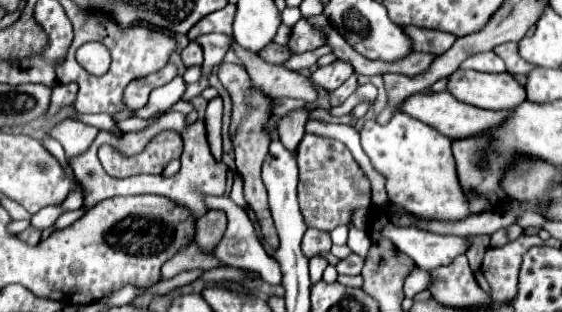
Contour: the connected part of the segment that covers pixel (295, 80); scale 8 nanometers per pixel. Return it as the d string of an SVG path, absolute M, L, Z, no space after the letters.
M232 43L232 51L240 57L242 65L252 77L254 87L262 89L266 95L292 97L292 99L302 99L308 103L316 99L316 89L312 89L308 77L288 71L284 67L260 61L258 55L254 55L248 49L242 49L238 43Z

